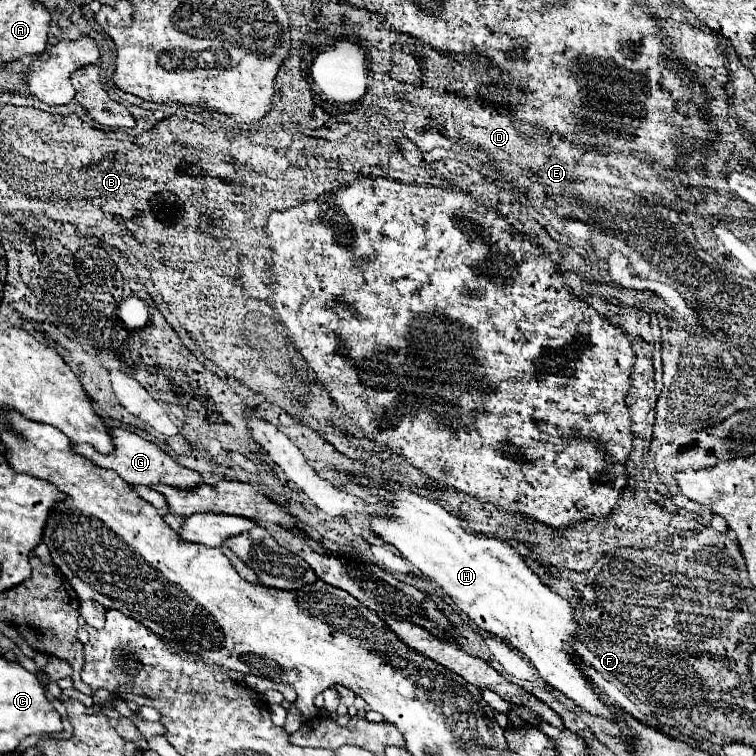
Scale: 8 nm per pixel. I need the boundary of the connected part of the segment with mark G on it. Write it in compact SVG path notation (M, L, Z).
M113 427L109 429L109 435L113 439L115 449L109 455L101 455L97 449L93 449L91 445L73 445L73 451L87 457L91 463L103 467L103 469L111 469L115 471L123 481L127 483L141 483L141 485L157 485L157 483L165 483L165 485L175 485L179 489L191 489L193 485L201 483L201 475L179 465L175 459L171 459L167 453L163 453L155 443L141 439L139 435L127 431L127 429L119 429Z

